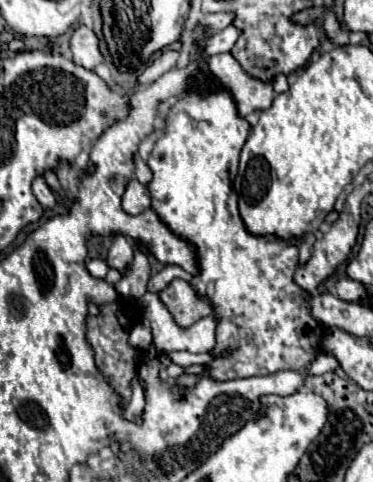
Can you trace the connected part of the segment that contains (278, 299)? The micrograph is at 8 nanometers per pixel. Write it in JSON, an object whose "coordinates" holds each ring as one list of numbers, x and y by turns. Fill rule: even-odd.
{"coordinates":[[197,75,197,79,193,79,195,91,189,91,171,107,167,115,167,135,155,143,147,161,153,173,153,179,147,183,151,209,179,239,195,247,199,273,191,279,191,287,199,297,213,305,217,319,217,345,209,351,213,361,207,363,205,371,199,375,181,375,173,379,173,385,181,389,195,387,203,375,209,375,215,381,231,381,253,375,271,375,283,369,307,369,321,351,321,339,325,337,325,327,309,311,307,291,293,281,299,255,297,243,249,235,241,223,237,193,233,191,229,177,237,175,237,159,247,139,249,123,237,115,237,107,229,91,207,89,207,85,203,85,205,81,205,75],[225,351,229,355,221,357]]}

